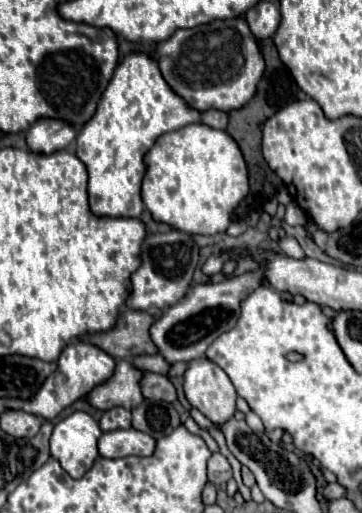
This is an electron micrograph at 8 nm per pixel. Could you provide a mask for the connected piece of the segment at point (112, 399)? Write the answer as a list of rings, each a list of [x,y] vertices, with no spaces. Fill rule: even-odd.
[[[117,360],[115,376],[107,384],[95,388],[95,392],[91,392],[87,400],[101,410],[111,410],[117,406],[133,410],[145,400],[141,390],[141,378],[143,370],[135,368],[131,360]]]

